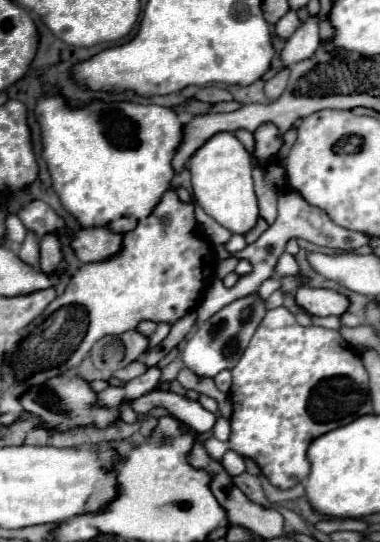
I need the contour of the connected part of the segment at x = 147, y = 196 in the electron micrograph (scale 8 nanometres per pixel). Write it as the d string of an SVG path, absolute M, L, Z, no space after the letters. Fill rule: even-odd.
M42 96L36 104L36 118L42 128L42 156L48 164L52 186L64 208L74 214L84 228L106 226L112 232L124 234L132 230L140 218L146 218L160 200L160 194L170 188L170 178L174 174L170 160L180 144L182 130L182 122L172 110L130 102L92 102L84 110L72 110L60 96Z

